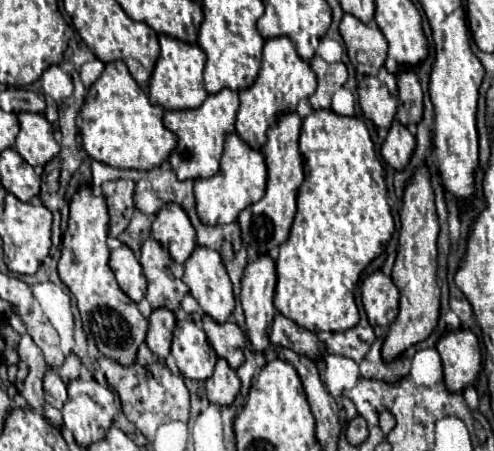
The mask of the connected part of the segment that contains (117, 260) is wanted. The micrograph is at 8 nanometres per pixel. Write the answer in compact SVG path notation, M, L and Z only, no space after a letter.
M122 245L110 253L110 267L118 279L120 289L132 299L140 301L144 297L144 273L140 269L138 259L134 257L132 249L128 245Z

